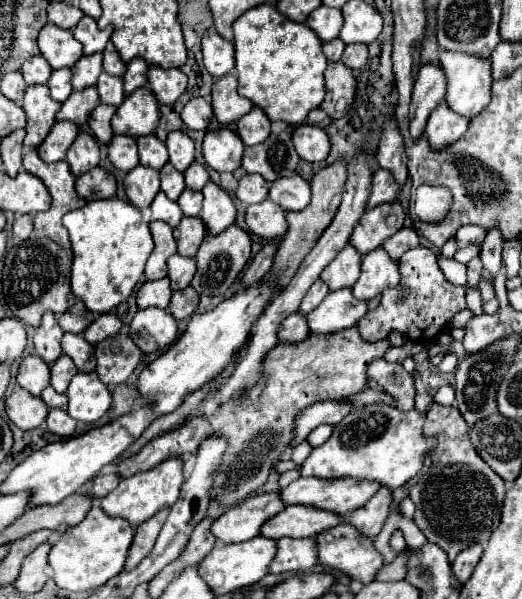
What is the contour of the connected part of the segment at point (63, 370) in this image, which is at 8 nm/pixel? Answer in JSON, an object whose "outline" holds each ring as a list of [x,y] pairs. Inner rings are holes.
{"outline":[[[61,355],[53,365],[51,365],[51,387],[57,389],[57,393],[65,393],[69,381],[77,373],[77,367],[73,365],[69,355]]]}

